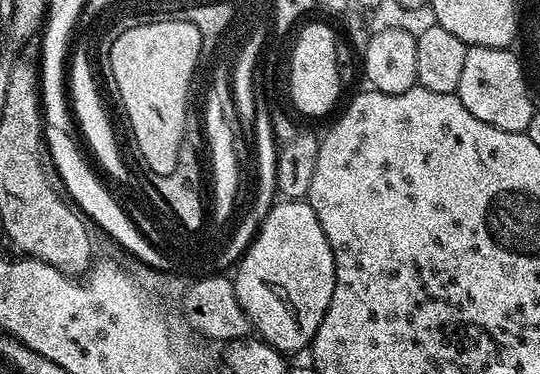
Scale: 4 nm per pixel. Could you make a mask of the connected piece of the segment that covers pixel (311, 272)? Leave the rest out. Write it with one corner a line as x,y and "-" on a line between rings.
306,200
276,201
260,223
251,245
242,254
243,259
238,259
239,271
233,274
233,281
237,300
249,316
254,333
285,356
292,356
298,350
306,351
329,308
329,300
333,300
335,287
333,252
329,248
329,240
325,240
325,232
321,232
317,212
313,212

